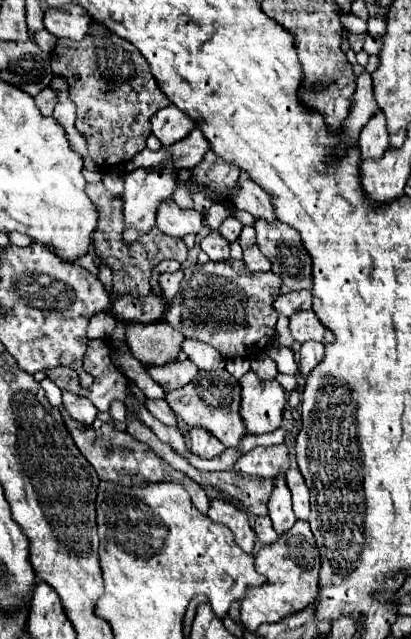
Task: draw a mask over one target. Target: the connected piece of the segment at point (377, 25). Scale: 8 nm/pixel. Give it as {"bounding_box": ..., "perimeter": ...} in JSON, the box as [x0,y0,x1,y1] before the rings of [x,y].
{"bounding_box":[367,18,386,38],"perimeter":[[[370,18],[367,21],[367,33],[376,38],[381,38],[386,32],[386,23],[382,19]]]}

